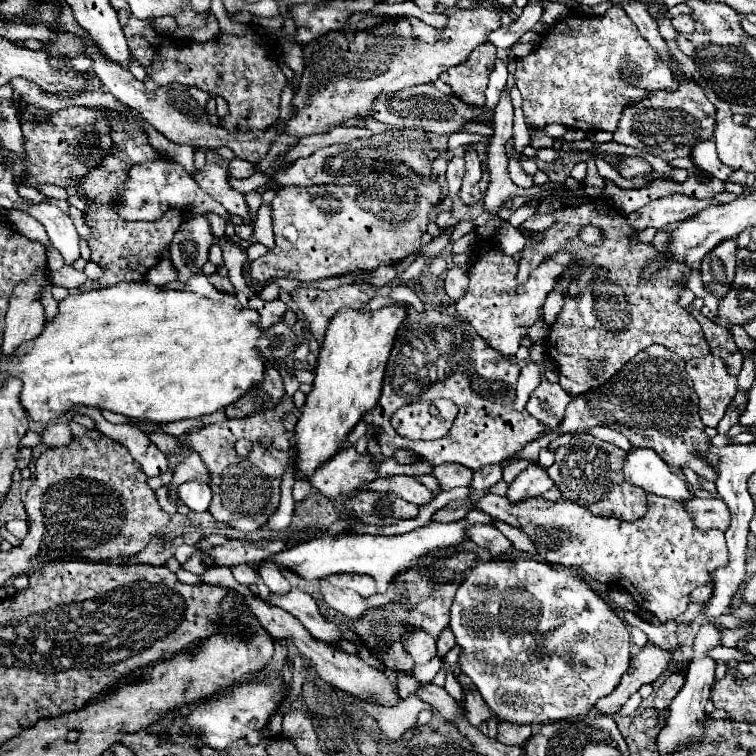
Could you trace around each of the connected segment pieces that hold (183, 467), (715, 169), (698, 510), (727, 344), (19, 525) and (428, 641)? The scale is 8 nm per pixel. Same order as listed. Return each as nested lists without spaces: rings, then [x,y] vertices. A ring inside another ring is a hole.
[[[197,452],[187,454],[187,456],[175,466],[175,472],[173,472],[173,480],[171,480],[171,484],[179,486],[181,482],[187,482],[187,480],[209,482],[209,476],[207,476],[207,472],[205,472],[205,464],[203,464],[203,460],[199,458]]]
[[[713,140],[697,142],[697,146],[693,148],[693,152],[691,152],[689,158],[693,160],[693,164],[695,164],[699,170],[711,174],[711,176],[717,178],[717,180],[727,180],[729,174],[733,172],[729,166],[721,164],[721,160],[717,158],[715,142],[713,142]]]
[[[693,498],[685,504],[685,508],[693,514],[695,526],[699,530],[727,530],[729,528],[729,508],[719,498]]]
[[[691,310],[691,314],[701,325],[706,341],[710,347],[710,352],[714,356],[725,358],[728,373],[737,376],[741,372],[743,356],[737,350],[731,332],[725,330],[725,328],[721,328],[721,326],[717,326],[711,318],[703,316],[699,310]]]
[[[9,520],[7,524],[5,524],[5,528],[13,534],[13,536],[17,536],[17,538],[25,538],[25,534],[27,534],[27,522],[25,520]]]
[[[411,630],[411,634],[405,638],[407,638],[407,642],[405,642],[407,652],[413,656],[413,660],[417,664],[427,664],[431,658],[437,656],[435,638],[429,638],[429,634],[425,634],[423,630],[417,630],[417,632]]]

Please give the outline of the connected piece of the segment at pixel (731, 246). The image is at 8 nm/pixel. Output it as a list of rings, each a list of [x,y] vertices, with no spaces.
[[[725,240],[717,248],[713,248],[701,262],[701,280],[705,288],[717,298],[723,298],[729,292],[729,286],[733,284],[735,254],[737,254],[735,240]]]

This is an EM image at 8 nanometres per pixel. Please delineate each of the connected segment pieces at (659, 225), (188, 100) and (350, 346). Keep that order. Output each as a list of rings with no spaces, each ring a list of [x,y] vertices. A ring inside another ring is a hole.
[[[673,194],[673,196],[667,196],[667,198],[653,200],[647,206],[639,208],[637,212],[631,212],[627,216],[627,222],[635,232],[641,232],[645,228],[665,230],[667,226],[681,224],[685,218],[705,210],[711,204],[719,204],[719,202],[715,198],[697,200],[697,198],[691,198],[691,196]]]
[[[63,6],[63,12],[59,14],[59,18],[55,20],[53,26],[57,32],[67,32],[73,34],[77,38],[83,38],[83,56],[93,60],[93,68],[91,72],[101,80],[101,84],[105,86],[105,90],[109,90],[121,104],[137,110],[157,132],[161,132],[165,138],[169,138],[171,142],[177,144],[189,144],[193,148],[219,148],[219,146],[229,146],[237,158],[243,158],[247,162],[261,162],[273,142],[273,138],[277,136],[277,130],[271,128],[267,130],[261,138],[253,140],[251,136],[237,132],[237,134],[229,134],[227,130],[223,130],[221,126],[211,126],[207,122],[207,116],[199,116],[205,114],[205,107],[210,95],[199,88],[189,88],[189,86],[181,86],[181,84],[169,84],[169,86],[161,86],[153,92],[147,92],[143,82],[139,82],[129,70],[121,70],[119,66],[113,66],[113,62],[109,62],[109,58],[101,58],[101,50],[97,50],[97,44],[89,38],[89,34],[85,34],[81,30],[81,26],[77,26],[73,12],[69,10],[69,6]]]
[[[387,306],[377,312],[357,312],[351,308],[341,310],[335,314],[327,328],[327,336],[321,344],[321,352],[317,358],[315,366],[315,382],[313,390],[307,394],[307,400],[299,412],[299,420],[295,424],[295,470],[297,476],[309,478],[323,462],[331,458],[333,452],[339,452],[341,446],[347,438],[347,434],[357,426],[357,422],[375,408],[379,394],[381,394],[381,384],[383,384],[383,374],[387,366],[389,352],[395,342],[395,334],[403,318],[407,316],[405,308],[401,306]]]

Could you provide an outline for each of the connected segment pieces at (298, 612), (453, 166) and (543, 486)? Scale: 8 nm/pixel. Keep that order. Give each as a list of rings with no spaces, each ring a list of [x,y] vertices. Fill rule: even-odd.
[[[291,588],[287,594],[275,594],[271,592],[267,596],[267,602],[277,606],[277,608],[283,608],[285,612],[293,614],[297,620],[301,620],[301,624],[317,638],[317,640],[323,640],[323,642],[329,642],[329,644],[335,644],[335,640],[339,640],[339,630],[333,622],[325,620],[315,604],[315,600],[297,590],[297,588]]]
[[[454,157],[448,162],[447,171],[445,175],[448,183],[449,198],[459,192],[464,173],[465,161],[463,158]]]
[[[531,464],[509,484],[509,490],[505,496],[509,498],[509,502],[521,502],[521,500],[537,498],[545,494],[551,486],[553,486],[553,480],[547,476],[547,472],[541,466]]]

